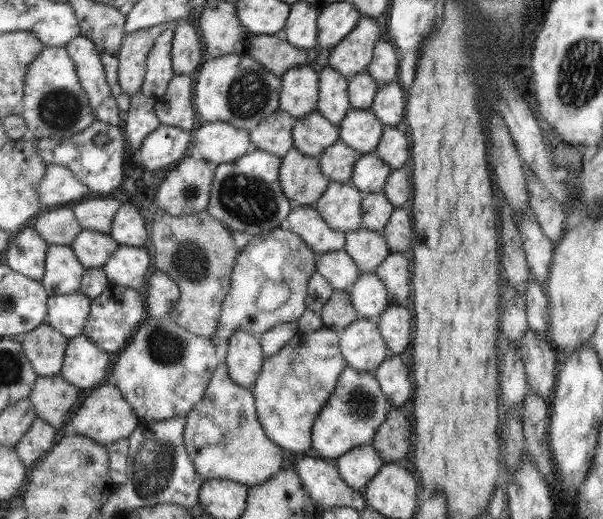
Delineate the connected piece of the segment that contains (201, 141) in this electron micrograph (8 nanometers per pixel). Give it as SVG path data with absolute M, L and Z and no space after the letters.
M203 121L193 135L195 155L213 166L238 160L251 142L248 130L227 121Z

